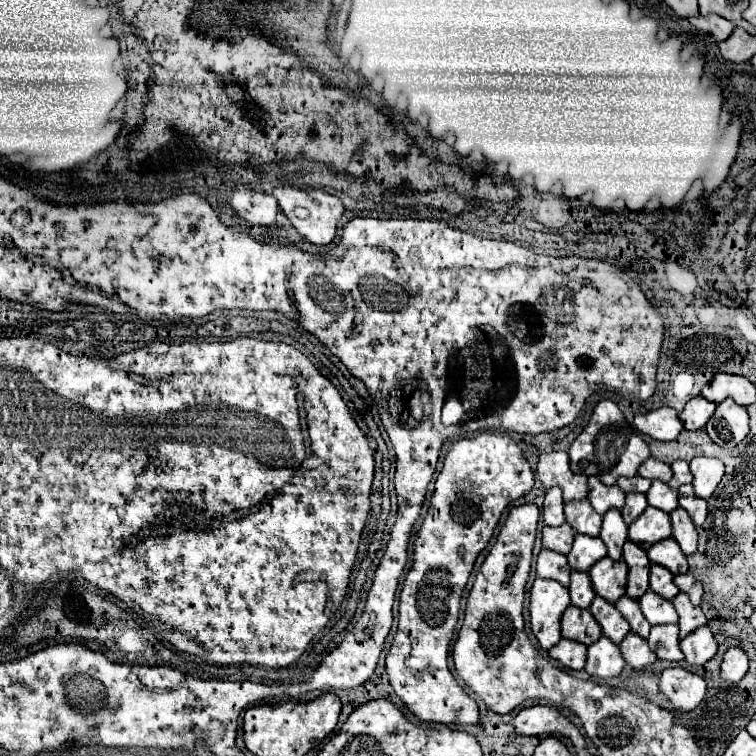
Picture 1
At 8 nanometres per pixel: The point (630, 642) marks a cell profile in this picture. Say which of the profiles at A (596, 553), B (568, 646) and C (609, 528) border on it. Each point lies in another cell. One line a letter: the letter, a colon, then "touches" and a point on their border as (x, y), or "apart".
A: apart
B: apart
C: apart

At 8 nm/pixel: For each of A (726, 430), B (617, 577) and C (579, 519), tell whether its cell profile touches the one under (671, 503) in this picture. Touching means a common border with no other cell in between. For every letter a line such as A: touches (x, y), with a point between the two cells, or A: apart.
A: apart
B: apart
C: apart

